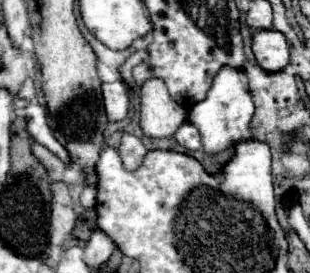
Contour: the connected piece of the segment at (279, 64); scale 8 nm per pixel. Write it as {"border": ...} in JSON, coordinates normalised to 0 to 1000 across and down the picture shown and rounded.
{"border":[[[839,106],[813,136],[826,223],[858,260],[910,260],[935,216],[935,172],[916,121],[890,106]]]}

